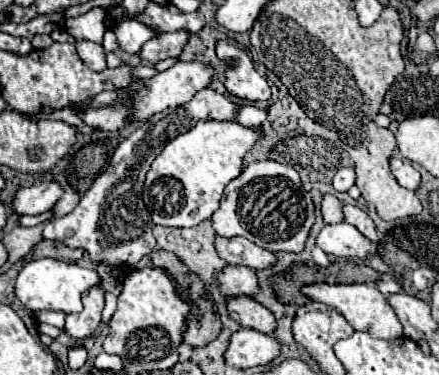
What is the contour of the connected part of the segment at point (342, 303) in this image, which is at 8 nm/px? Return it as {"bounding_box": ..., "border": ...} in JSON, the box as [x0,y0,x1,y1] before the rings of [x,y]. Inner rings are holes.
{"bounding_box":[301,283,401,341],"border":[[[311,283],[311,285],[303,285],[301,293],[311,301],[321,301],[321,303],[333,307],[337,313],[341,313],[351,323],[351,327],[355,331],[365,331],[371,337],[385,339],[385,341],[393,341],[393,339],[401,337],[401,323],[399,323],[397,315],[393,313],[385,295],[379,293],[379,289],[373,285],[367,285],[367,283],[351,283],[351,285]]]}

